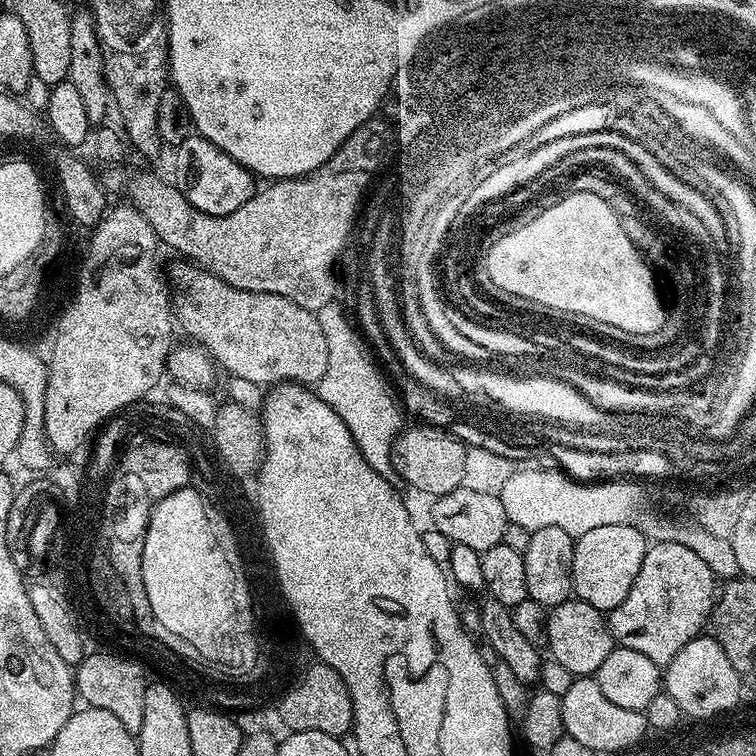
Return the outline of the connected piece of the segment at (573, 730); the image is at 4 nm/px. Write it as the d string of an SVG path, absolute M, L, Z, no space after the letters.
M582 676L573 679L570 690L566 690L566 694L560 697L561 700L561 722L563 724L563 731L569 736L572 735L572 740L576 744L581 744L581 749L587 750L588 748L618 748L624 744L630 744L640 734L640 731L648 724L645 713L635 712L634 710L622 710L622 706L617 706L616 703L610 702L610 698L606 698L606 694L602 694L602 690L598 686L598 682L592 676Z

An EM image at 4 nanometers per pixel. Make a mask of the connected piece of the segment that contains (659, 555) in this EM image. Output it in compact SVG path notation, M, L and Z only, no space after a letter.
M661 540L649 547L646 558L642 558L642 570L638 570L638 578L634 578L634 586L630 586L630 594L614 611L607 613L608 629L612 632L613 641L621 648L638 650L638 654L646 654L650 662L666 666L686 646L688 642L705 631L704 623L709 623L714 612L714 593L718 588L717 577L713 576L710 566L677 540Z

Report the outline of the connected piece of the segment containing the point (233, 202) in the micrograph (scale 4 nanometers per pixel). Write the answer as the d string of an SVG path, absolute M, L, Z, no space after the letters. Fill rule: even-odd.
M193 134L186 137L181 144L175 145L176 177L175 183L188 201L198 210L215 216L225 216L238 206L242 206L252 193L257 191L258 184L253 173L241 166L230 154L226 154L214 142L205 136ZM253 180L253 181L252 181Z

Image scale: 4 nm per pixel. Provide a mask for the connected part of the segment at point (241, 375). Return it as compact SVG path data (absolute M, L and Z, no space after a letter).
M191 262L180 263L184 264L176 264L172 268L172 280L170 276L171 287L175 289L175 291L176 288L180 291L180 300L178 296L179 323L180 320L184 323L185 330L196 339L193 341L195 341L199 347L203 348L223 371L225 368L226 371L233 372L233 374L240 380L249 380L252 384L264 384L263 386L275 386L281 382L295 382L305 386L319 385L322 374L326 374L326 362L330 362L330 350L326 350L326 334L322 334L322 326L320 325L320 318L317 313L306 310L294 302L290 302L290 298L286 298L285 296L266 294L265 292L247 292L246 290L240 290L234 286L230 286L225 280L220 280L213 272L206 272L203 268Z

